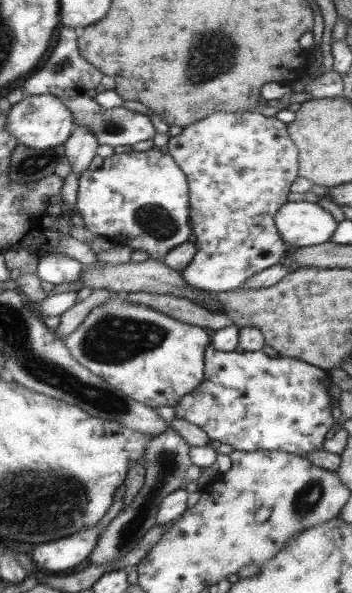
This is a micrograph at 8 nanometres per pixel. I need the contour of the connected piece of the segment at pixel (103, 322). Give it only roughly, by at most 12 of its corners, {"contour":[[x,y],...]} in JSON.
{"contour":[[113,292],[62,337],[128,398],[173,405],[204,379],[204,327]]}

